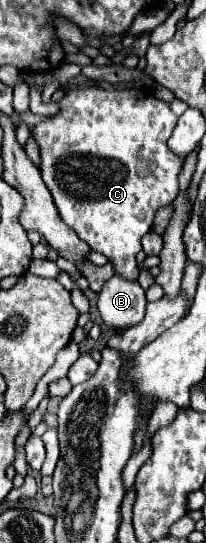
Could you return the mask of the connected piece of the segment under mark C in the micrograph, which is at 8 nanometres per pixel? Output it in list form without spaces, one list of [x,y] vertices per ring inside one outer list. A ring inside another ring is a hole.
[[[88,87],[88,89],[76,89],[76,91],[68,91],[66,97],[62,99],[62,111],[42,123],[38,123],[34,129],[32,129],[32,135],[40,147],[40,157],[42,157],[42,165],[40,165],[40,173],[44,177],[44,183],[48,187],[48,191],[52,193],[52,199],[54,199],[54,205],[58,209],[58,215],[60,219],[76,231],[76,235],[86,241],[90,245],[90,249],[98,251],[98,253],[104,253],[112,263],[114,263],[114,269],[118,275],[126,277],[126,279],[136,279],[138,275],[138,265],[136,265],[136,253],[142,249],[140,245],[140,239],[152,229],[152,223],[154,223],[154,215],[160,207],[166,207],[174,201],[174,197],[178,195],[180,187],[178,187],[178,173],[182,171],[182,163],[184,159],[180,159],[178,155],[170,153],[166,141],[170,139],[170,133],[176,125],[178,117],[170,111],[168,103],[156,99],[150,91],[142,91],[142,89],[122,89],[122,91],[116,91],[116,89],[96,89],[96,87]]]

